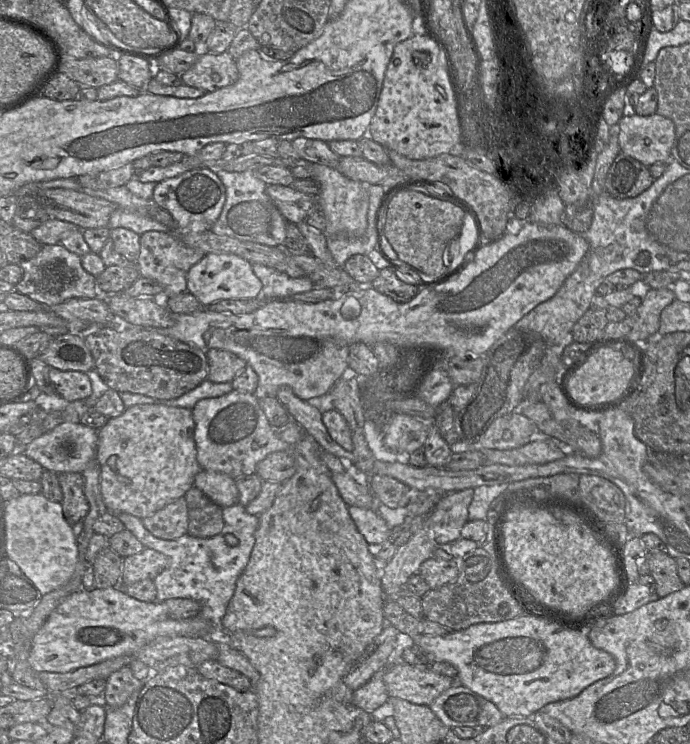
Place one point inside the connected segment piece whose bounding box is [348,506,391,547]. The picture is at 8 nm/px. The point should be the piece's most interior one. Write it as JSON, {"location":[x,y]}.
{"location":[371,525]}

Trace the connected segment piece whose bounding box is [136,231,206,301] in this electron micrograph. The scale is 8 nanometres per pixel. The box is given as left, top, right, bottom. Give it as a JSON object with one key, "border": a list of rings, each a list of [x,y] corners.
{"border":[[[149,231],[140,235],[140,253],[136,261],[139,274],[143,278],[153,279],[164,288],[164,299],[187,291],[187,273],[206,254],[190,248],[170,232]]]}

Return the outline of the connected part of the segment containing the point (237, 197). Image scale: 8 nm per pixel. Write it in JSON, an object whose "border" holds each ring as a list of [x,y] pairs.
{"border":[[[220,169],[217,170],[216,175],[225,187],[226,200],[218,220],[210,231],[241,241],[249,241],[266,246],[283,246],[288,222],[266,193],[267,184],[258,179],[252,170],[227,172]]]}

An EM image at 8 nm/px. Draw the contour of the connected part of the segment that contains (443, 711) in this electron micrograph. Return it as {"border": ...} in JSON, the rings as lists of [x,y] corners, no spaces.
{"border":[[[460,683],[442,692],[429,707],[448,728],[491,727],[505,718],[494,703]]]}

